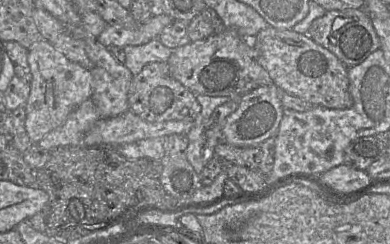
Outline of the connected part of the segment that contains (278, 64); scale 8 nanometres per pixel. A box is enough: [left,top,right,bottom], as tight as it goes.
[250,26,353,109]

